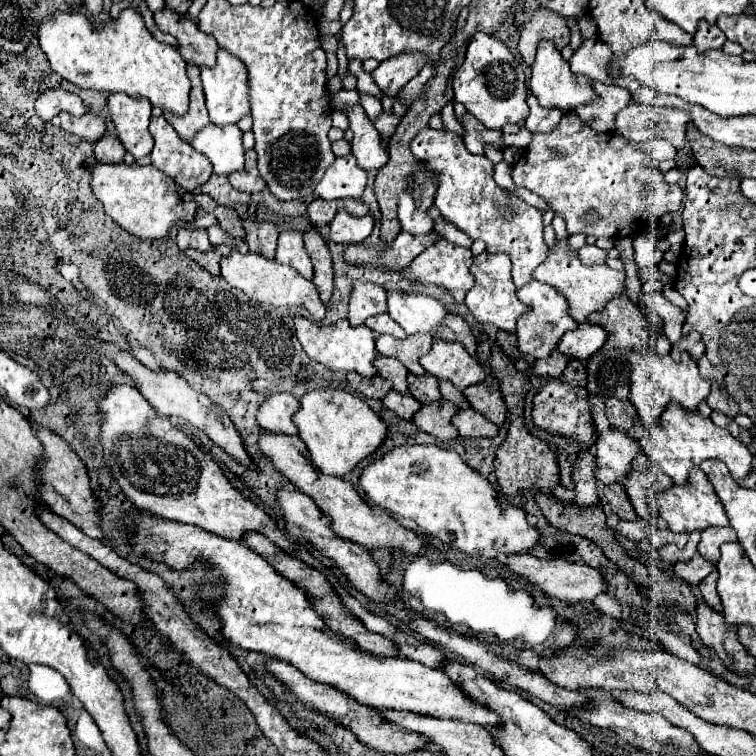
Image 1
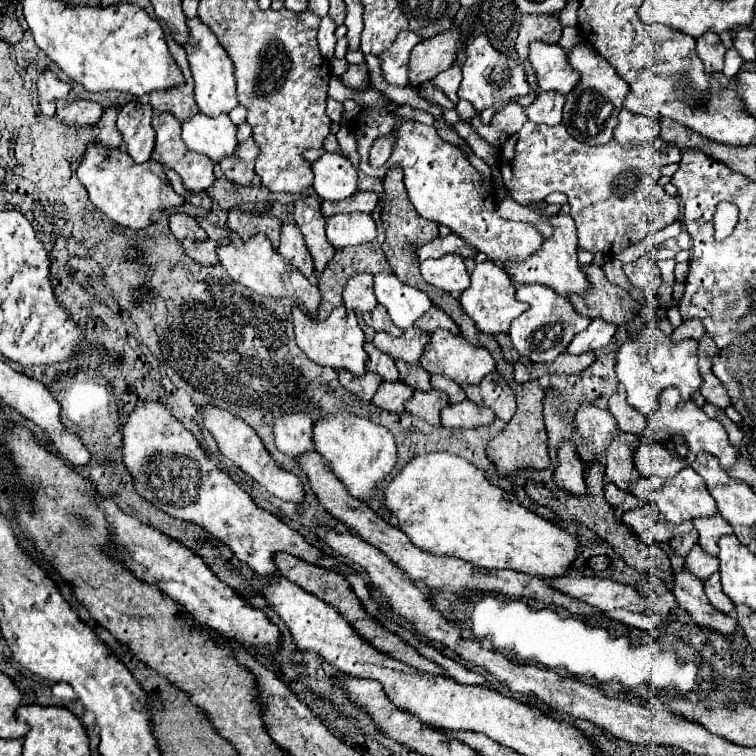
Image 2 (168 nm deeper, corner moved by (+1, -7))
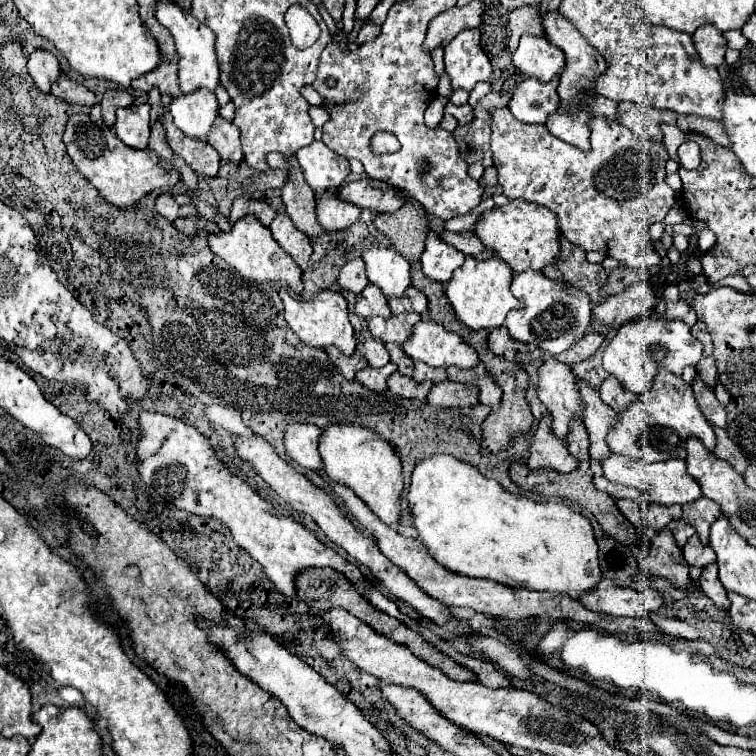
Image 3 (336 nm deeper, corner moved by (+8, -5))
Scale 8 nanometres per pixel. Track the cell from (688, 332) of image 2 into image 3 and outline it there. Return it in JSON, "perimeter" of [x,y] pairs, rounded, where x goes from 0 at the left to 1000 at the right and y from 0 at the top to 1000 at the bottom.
{"perimeter":[[[899,396],[897,401],[881,403],[881,417],[878,417],[878,419],[881,419],[881,422],[897,422],[897,425],[907,427],[910,433],[915,433],[915,430],[923,425],[921,414],[915,411],[915,406],[910,403],[907,396]]]}

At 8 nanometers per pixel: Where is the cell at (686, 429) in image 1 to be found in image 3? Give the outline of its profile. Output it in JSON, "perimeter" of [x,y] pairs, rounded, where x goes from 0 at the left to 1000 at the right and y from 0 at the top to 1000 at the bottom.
{"perimeter":[[[873,491],[857,517],[820,549],[815,565],[804,573],[804,589],[810,599],[825,602],[831,607],[857,607],[857,610],[881,610],[889,604],[907,607],[907,581],[923,578],[937,597],[947,591],[947,575],[942,562],[934,557],[923,533],[915,522],[915,512],[902,504],[902,499],[884,496]]]}

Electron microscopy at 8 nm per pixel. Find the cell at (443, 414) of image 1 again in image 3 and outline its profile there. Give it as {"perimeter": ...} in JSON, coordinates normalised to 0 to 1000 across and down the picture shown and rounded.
{"perimeter":[[[521,493],[519,501],[513,501],[513,515],[516,515],[521,522],[534,525],[534,528],[550,528],[550,530],[556,530],[556,533],[563,533],[563,525],[566,525],[571,509],[574,509],[574,507],[566,507],[566,504],[550,507],[548,501],[540,501],[540,499],[529,496],[529,493]]]}

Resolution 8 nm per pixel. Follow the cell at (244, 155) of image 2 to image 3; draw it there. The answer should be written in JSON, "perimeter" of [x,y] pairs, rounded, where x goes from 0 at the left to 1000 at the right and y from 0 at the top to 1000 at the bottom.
{"perimeter":[[[291,152],[280,168],[280,173],[275,176],[275,189],[291,202],[294,213],[307,213],[307,216],[317,216],[320,213],[320,197],[317,197],[317,173],[296,160]]]}

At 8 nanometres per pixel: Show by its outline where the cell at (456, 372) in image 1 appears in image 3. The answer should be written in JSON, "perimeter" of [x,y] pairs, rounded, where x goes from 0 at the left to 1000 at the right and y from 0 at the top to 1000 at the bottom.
{"perimeter":[[[553,425],[550,433],[545,435],[545,448],[534,454],[534,464],[548,478],[558,478],[585,488],[593,488],[595,483],[603,483],[606,488],[627,488],[630,480],[635,480],[630,464],[622,456],[616,456],[603,440],[587,438],[587,433],[582,433],[582,427],[577,425]]]}

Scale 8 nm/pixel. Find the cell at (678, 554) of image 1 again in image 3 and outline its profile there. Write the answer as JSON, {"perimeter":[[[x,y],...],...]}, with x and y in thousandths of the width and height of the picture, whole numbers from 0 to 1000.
{"perimeter":[[[899,687],[899,689],[889,689],[889,692],[884,694],[884,700],[889,702],[889,708],[892,708],[892,713],[894,713],[894,718],[897,718],[899,726],[905,724],[907,713],[913,713],[913,710],[921,705],[921,702],[915,700],[915,694],[905,692],[905,687]]]}

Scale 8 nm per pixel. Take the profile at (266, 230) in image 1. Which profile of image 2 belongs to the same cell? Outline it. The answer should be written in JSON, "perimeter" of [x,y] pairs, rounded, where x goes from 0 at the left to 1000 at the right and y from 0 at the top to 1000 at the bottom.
{"perimeter":[[[306,276],[300,298],[311,308],[316,308],[321,319],[327,319],[337,308],[351,308],[358,316],[361,327],[369,324],[369,300],[372,300],[372,292],[366,287],[337,284],[337,282],[324,282],[324,279],[316,279],[316,276]]]}

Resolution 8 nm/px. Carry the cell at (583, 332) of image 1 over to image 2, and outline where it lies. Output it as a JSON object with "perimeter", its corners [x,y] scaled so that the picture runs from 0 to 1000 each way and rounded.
{"perimeter":[[[790,419],[790,422],[782,425],[782,430],[771,440],[758,446],[758,451],[753,454],[750,464],[758,467],[758,470],[766,470],[766,467],[774,467],[774,464],[798,462],[808,451],[813,438],[816,438],[816,430],[803,427],[795,419]]]}

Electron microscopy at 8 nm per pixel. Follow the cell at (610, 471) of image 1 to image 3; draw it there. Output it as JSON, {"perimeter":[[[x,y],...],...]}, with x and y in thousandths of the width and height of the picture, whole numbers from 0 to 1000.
{"perimeter":[[[725,475],[714,485],[714,512],[712,525],[730,549],[730,573],[738,581],[749,581],[754,573],[754,560],[770,552],[767,515],[762,512],[762,499],[754,485]]]}

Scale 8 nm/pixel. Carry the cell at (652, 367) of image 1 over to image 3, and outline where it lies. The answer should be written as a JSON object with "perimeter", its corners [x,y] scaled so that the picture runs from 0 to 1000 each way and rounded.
{"perimeter":[[[854,414],[839,425],[831,425],[817,433],[815,443],[807,448],[804,459],[799,462],[796,478],[799,488],[815,499],[828,517],[847,525],[862,507],[865,493],[870,485],[902,496],[905,485],[921,483],[929,472],[929,454],[913,440],[913,433],[902,425],[881,425],[870,422],[865,414]]]}

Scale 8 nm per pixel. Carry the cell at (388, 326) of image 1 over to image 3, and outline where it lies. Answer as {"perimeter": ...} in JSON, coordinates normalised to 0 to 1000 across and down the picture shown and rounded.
{"perimeter":[[[487,377],[484,385],[479,385],[471,393],[471,414],[479,422],[489,422],[489,419],[513,419],[516,422],[516,409],[513,409],[513,398],[508,396],[508,390],[503,390],[503,385],[497,385],[497,380]]]}

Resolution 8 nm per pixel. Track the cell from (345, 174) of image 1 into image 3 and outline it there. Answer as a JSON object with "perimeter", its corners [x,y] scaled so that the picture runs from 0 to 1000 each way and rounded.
{"perimeter":[[[415,187],[413,192],[399,194],[392,208],[402,224],[402,237],[415,250],[415,255],[429,255],[434,250],[450,247],[463,229],[460,213],[434,197],[426,187]]]}

